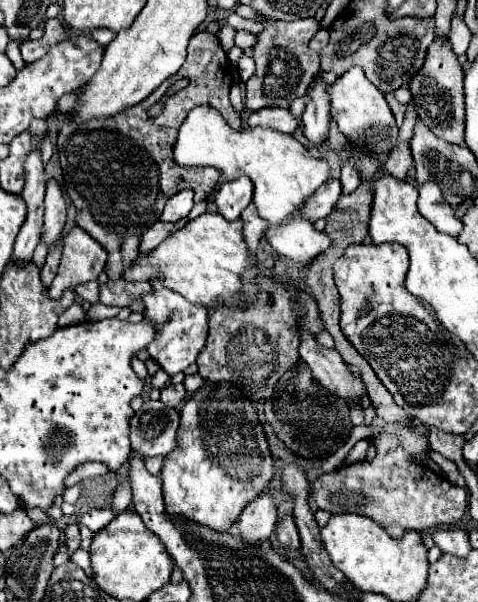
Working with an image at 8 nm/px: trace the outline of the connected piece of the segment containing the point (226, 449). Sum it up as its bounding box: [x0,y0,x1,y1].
[161,383,273,533]

